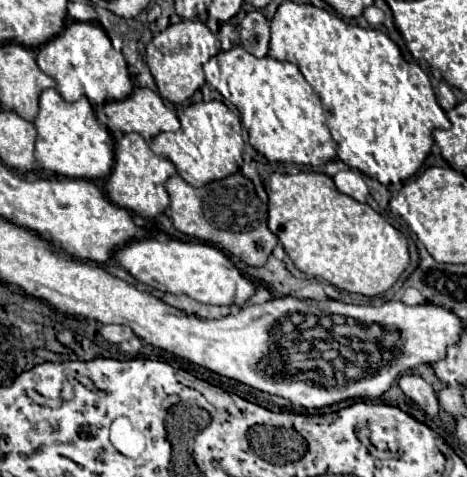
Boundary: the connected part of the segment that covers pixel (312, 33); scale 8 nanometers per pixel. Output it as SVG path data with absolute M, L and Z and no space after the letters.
M284 2L272 18L268 56L292 62L302 70L306 82L322 100L326 126L337 144L337 158L380 184L398 184L414 176L433 147L432 130L450 128L450 120L438 106L426 72L418 64L406 62L396 42L392 42L382 30L348 24L340 16L312 4Z

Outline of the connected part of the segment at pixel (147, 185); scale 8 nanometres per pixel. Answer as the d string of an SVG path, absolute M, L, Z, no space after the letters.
M130 132L124 134L116 144L116 164L112 168L112 174L108 176L106 194L120 208L126 208L144 218L156 218L168 208L170 200L164 190L164 182L174 174L176 168L170 160L156 156L140 134Z

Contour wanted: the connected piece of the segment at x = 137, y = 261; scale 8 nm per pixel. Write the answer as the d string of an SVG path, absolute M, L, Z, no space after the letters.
M156 238L132 240L128 242L128 246L122 246L116 252L116 260L136 280L144 282L146 286L170 294L186 294L202 304L242 306L256 292L256 284L250 278L246 278L222 250L202 242L180 242L180 240L160 242Z

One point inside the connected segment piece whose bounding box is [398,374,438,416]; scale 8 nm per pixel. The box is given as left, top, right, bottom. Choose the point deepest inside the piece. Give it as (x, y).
(417, 389)

